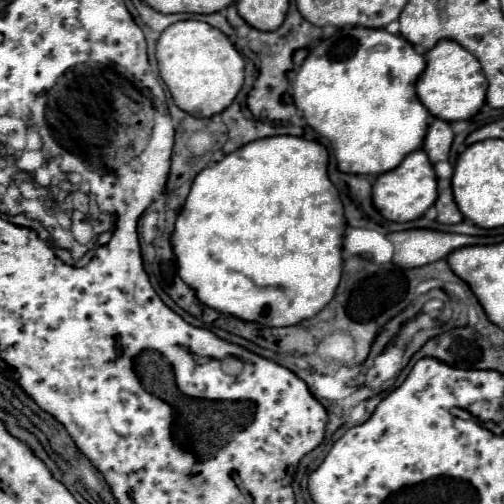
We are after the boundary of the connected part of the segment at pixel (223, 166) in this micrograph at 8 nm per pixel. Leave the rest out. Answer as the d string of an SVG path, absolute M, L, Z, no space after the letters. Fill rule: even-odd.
M277 135L251 141L233 153L225 155L213 167L205 167L191 185L191 191L185 199L185 205L175 221L175 231L171 233L171 247L177 259L177 273L193 291L197 291L197 299L215 311L225 311L227 315L237 315L237 319L245 319L251 323L261 323L267 327L289 327L297 325L303 319L311 319L317 315L335 295L335 289L341 281L341 249L343 249L343 231L345 231L345 215L339 193L335 185L327 177L327 149L317 141L307 141L303 137L293 135Z

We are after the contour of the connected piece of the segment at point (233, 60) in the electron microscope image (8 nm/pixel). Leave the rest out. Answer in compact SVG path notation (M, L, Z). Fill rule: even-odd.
M187 19L169 25L157 41L157 63L177 107L195 117L213 117L227 109L243 85L243 57L227 35L205 21Z

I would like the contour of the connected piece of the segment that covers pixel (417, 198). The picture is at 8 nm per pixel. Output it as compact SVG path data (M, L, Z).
M421 149L409 153L399 167L387 171L385 175L379 175L377 181L373 183L373 203L379 209L379 213L389 221L405 223L419 219L435 203L435 199L437 199L437 177L429 157Z

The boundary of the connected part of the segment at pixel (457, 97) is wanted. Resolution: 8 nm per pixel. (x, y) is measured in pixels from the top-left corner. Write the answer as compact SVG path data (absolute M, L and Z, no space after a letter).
M443 39L431 51L425 53L427 67L417 79L417 97L429 109L431 115L453 121L467 121L471 119L485 103L487 93L487 79L481 69L481 63L465 51L459 43Z

